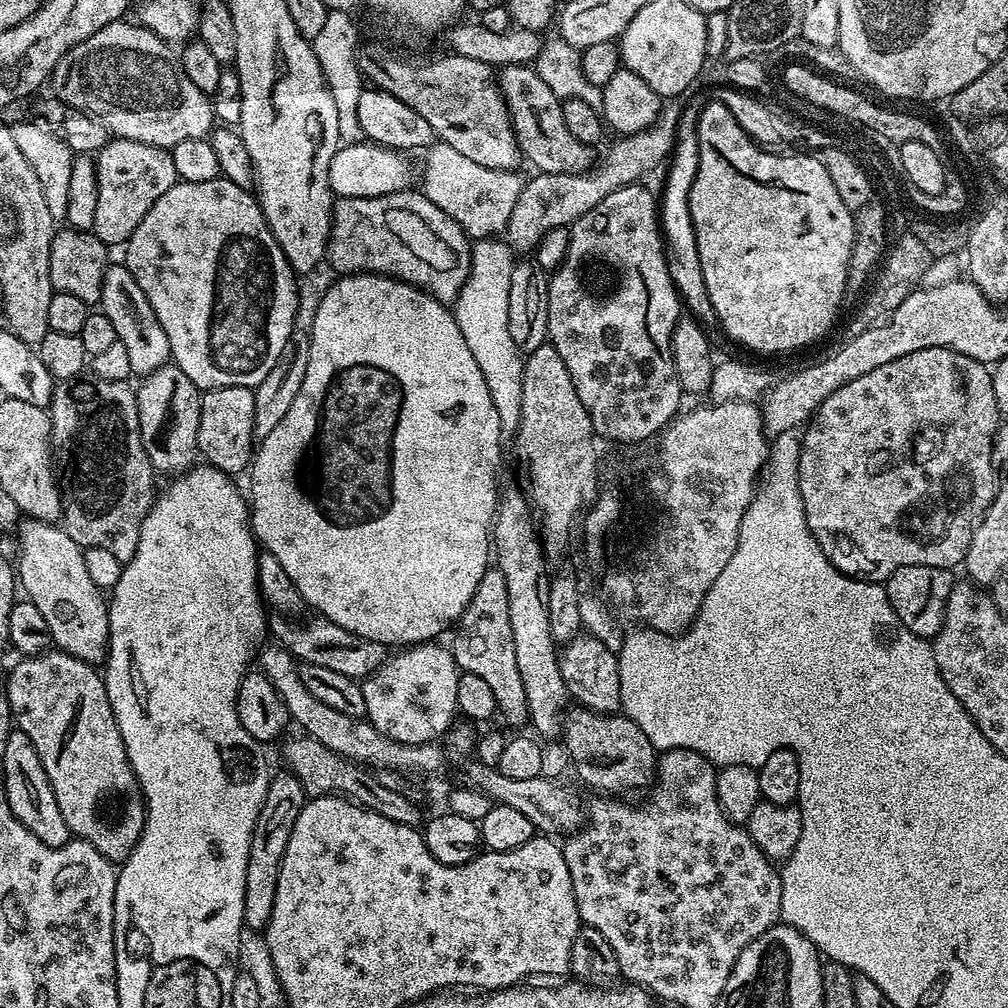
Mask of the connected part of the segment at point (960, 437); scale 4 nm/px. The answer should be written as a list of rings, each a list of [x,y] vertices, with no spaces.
[[[945,348],[914,350],[914,354],[894,358],[894,362],[886,362],[886,366],[878,366],[878,370],[870,370],[870,374],[862,374],[862,378],[854,378],[854,382],[834,390],[834,394],[822,401],[807,421],[798,458],[798,486],[806,510],[806,522],[830,563],[847,576],[877,582],[887,581],[888,576],[902,566],[938,566],[952,570],[955,564],[963,565],[972,532],[996,496],[998,473],[992,461],[992,438],[1001,419],[998,402],[994,402],[991,371],[974,358],[966,358],[966,354]]]

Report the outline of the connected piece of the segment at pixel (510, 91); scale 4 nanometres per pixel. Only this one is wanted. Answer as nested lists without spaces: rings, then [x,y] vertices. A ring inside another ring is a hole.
[[[506,64],[498,72],[498,87],[504,95],[512,129],[520,146],[521,157],[533,164],[537,173],[562,174],[584,172],[594,164],[593,149],[578,142],[562,118],[560,97],[538,78],[535,67],[525,64]]]

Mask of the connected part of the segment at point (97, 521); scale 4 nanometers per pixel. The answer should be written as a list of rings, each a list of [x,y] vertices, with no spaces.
[[[84,379],[66,380],[52,389],[52,455],[55,467],[62,473],[58,480],[62,489],[62,527],[81,548],[110,550],[125,565],[138,550],[142,522],[158,495],[157,477],[140,440],[133,385],[122,380]]]

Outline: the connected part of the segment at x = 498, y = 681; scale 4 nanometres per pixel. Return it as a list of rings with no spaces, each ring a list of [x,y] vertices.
[[[489,567],[488,571],[482,574],[482,582],[478,582],[478,590],[470,598],[466,610],[461,614],[460,619],[454,625],[456,637],[450,643],[452,657],[456,659],[456,666],[461,672],[473,672],[478,678],[484,679],[494,694],[496,711],[512,730],[520,730],[523,724],[529,723],[528,703],[526,702],[526,686],[522,686],[522,674],[518,674],[518,657],[514,654],[514,638],[510,630],[510,614],[508,613],[508,595],[506,594],[506,578],[500,573],[499,567]]]

